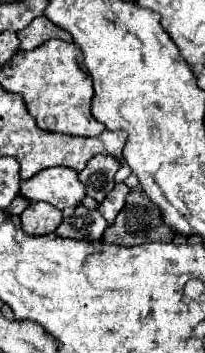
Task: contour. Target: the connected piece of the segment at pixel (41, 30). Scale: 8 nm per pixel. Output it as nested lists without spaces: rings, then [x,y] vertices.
[[[45,16],[35,18],[25,30],[21,30],[21,32],[17,34],[17,38],[21,40],[21,44],[19,44],[19,50],[21,50],[21,52],[33,50],[33,48],[45,44],[45,42],[51,40],[51,38],[59,38],[59,40],[71,42],[71,34],[65,32],[65,30],[61,30],[61,28],[57,28],[57,26],[55,26],[51,20],[47,20]]]

